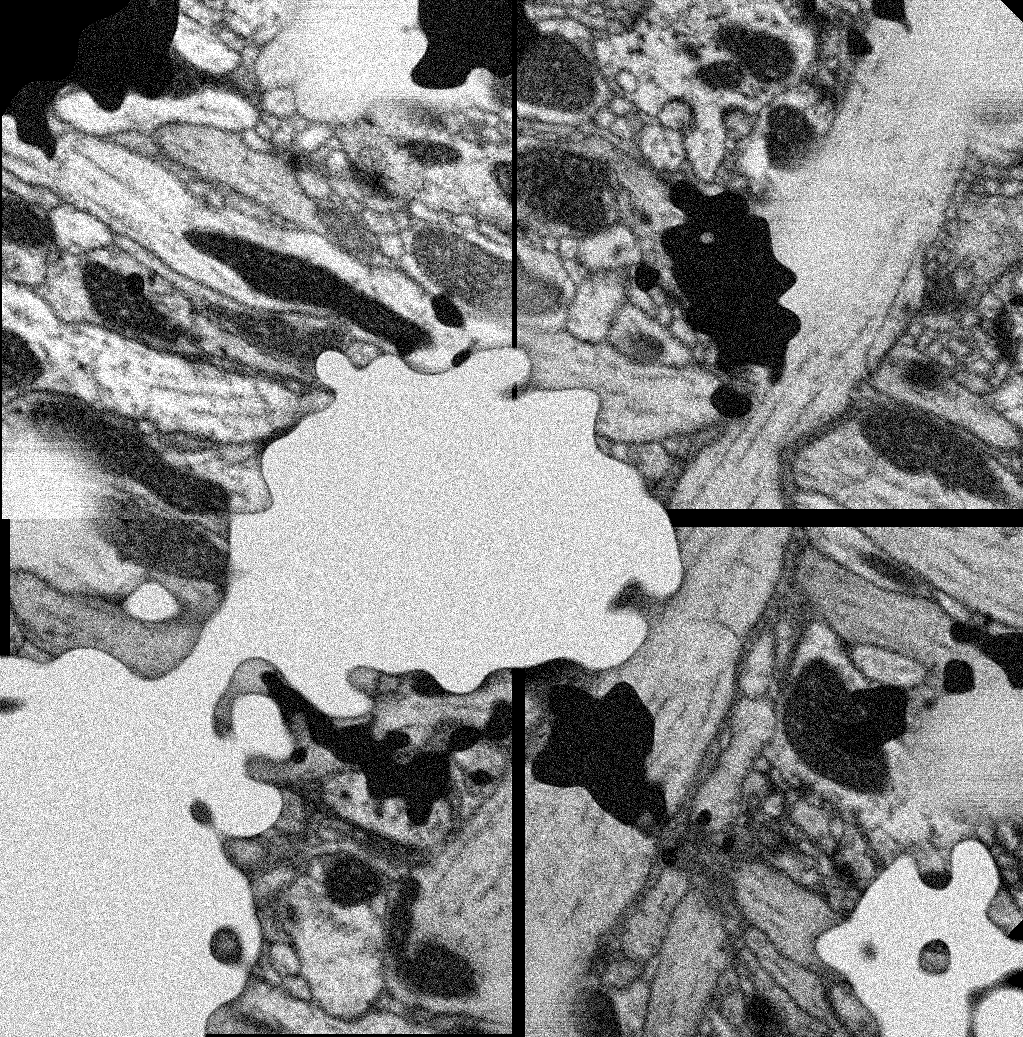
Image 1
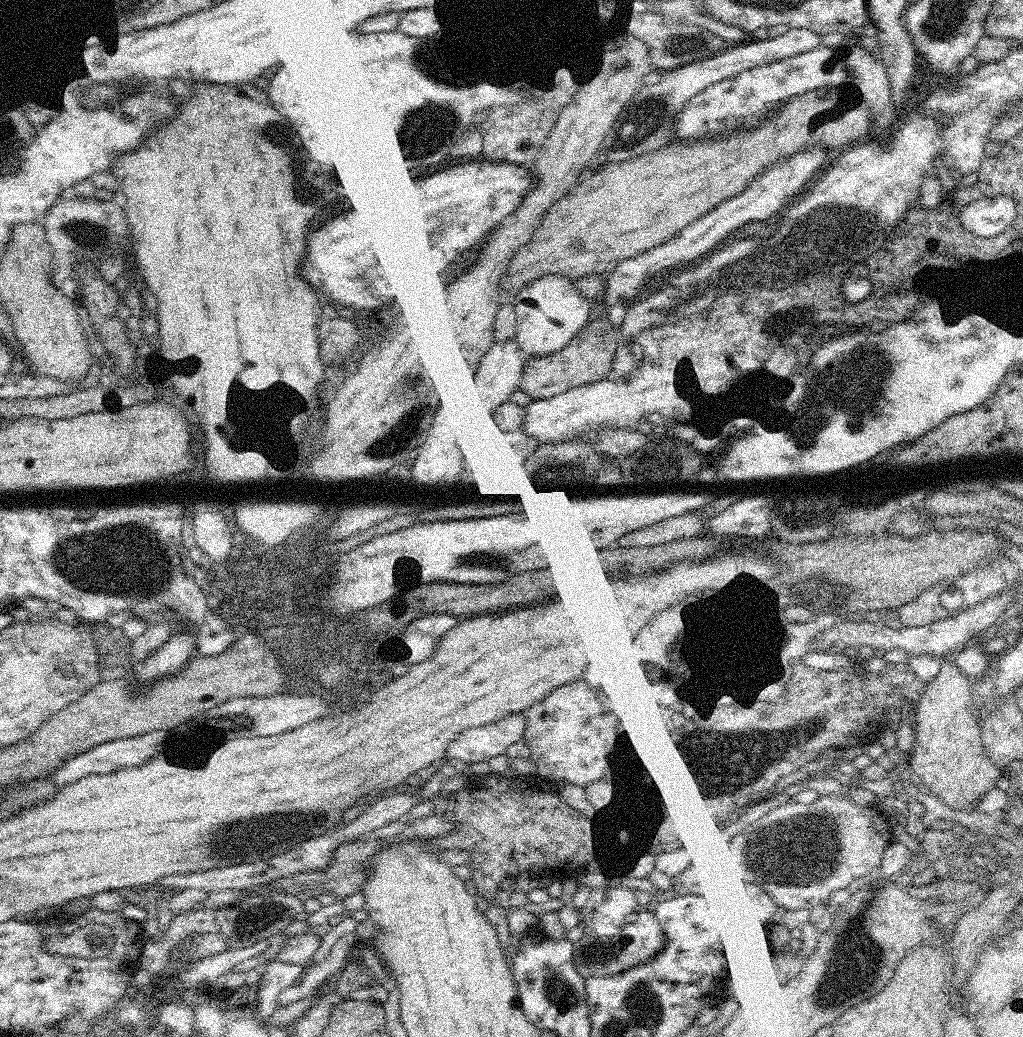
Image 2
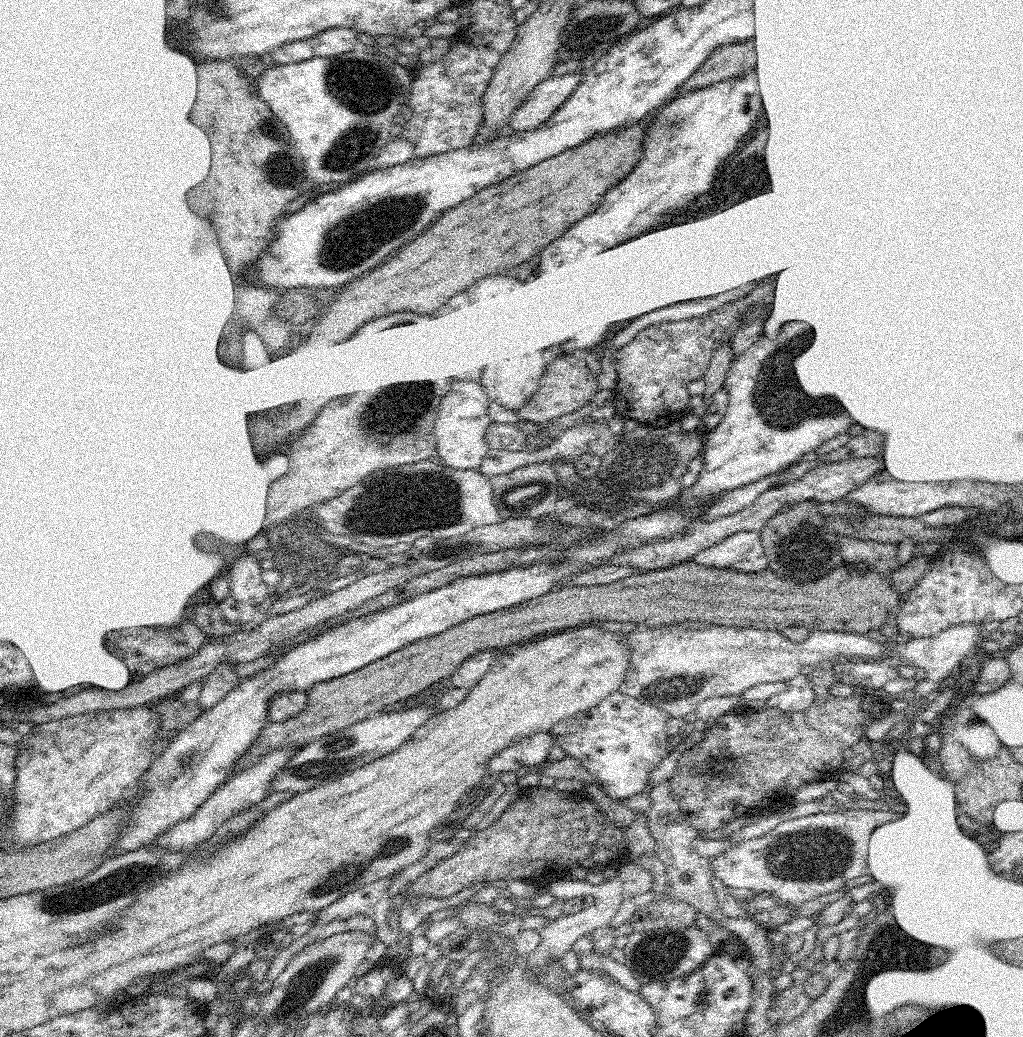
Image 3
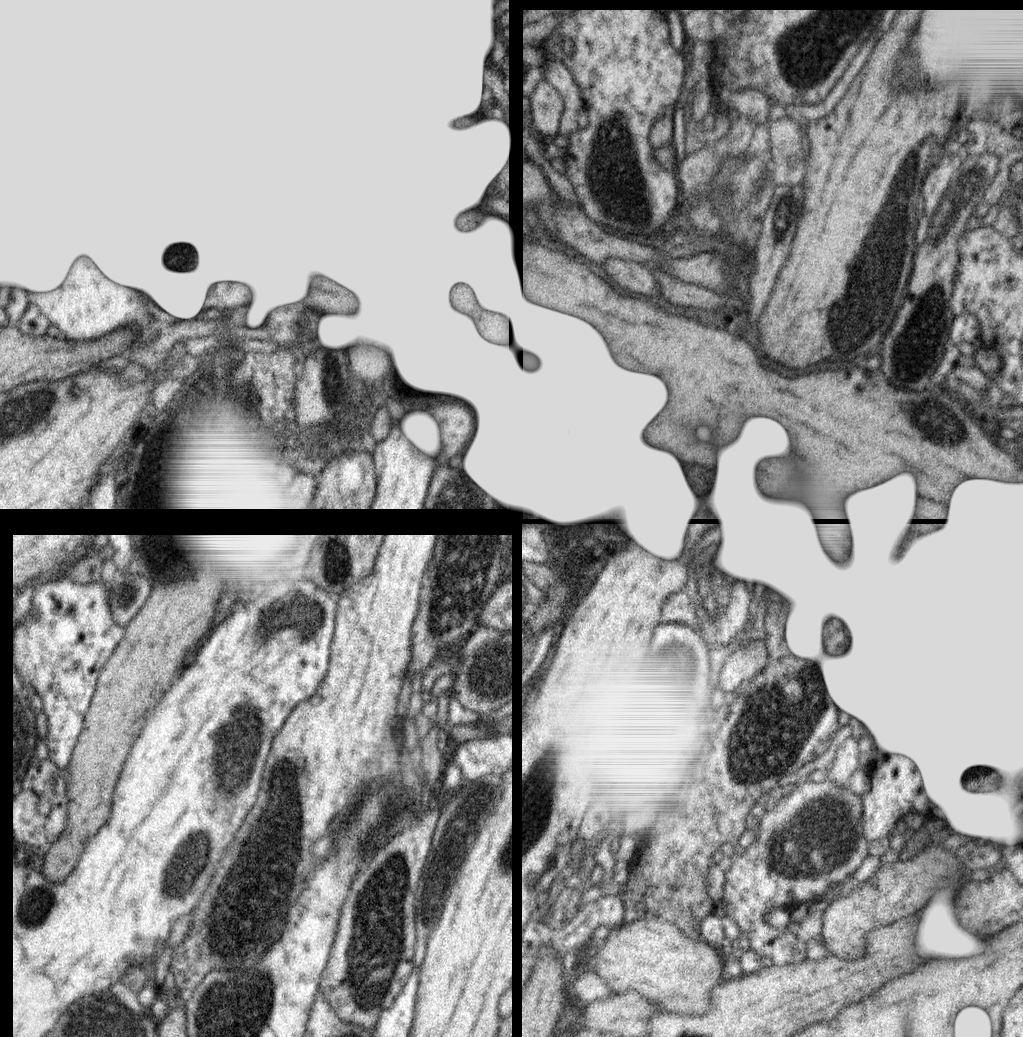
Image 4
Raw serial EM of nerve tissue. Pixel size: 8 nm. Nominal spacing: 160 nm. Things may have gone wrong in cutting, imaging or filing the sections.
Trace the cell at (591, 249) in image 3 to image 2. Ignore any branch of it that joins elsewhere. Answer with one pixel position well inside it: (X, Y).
(769, 194)

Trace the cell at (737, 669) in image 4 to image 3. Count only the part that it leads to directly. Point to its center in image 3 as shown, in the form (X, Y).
(691, 876)

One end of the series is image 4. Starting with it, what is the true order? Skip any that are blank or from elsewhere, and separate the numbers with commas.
4, 1, 2, 3

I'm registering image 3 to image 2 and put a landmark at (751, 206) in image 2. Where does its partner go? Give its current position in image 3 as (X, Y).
(670, 162)

